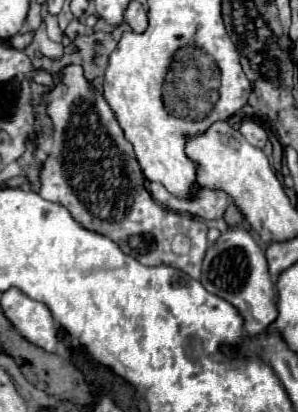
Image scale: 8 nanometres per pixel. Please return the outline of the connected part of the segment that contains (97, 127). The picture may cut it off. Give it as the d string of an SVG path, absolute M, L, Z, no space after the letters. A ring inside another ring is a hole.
M66 65L60 71L60 83L42 99L52 121L52 151L40 167L40 195L64 205L82 227L110 237L142 265L170 265L198 279L208 249L208 225L190 215L174 213L150 197L132 143L124 139L104 95L86 81L84 69Z

